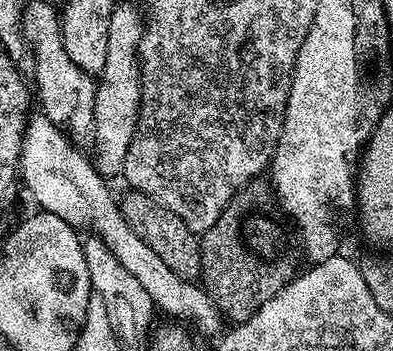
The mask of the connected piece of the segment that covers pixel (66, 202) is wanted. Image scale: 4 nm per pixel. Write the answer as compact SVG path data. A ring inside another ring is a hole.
M43 112L37 113L37 118L32 116L27 119L27 129L24 131L20 150L18 178L19 181L24 181L25 188L32 193L36 206L41 211L60 216L72 227L85 226L88 232L102 239L106 248L110 248L110 252L118 256L122 268L126 268L126 272L130 272L130 276L135 276L138 284L146 288L152 305L161 315L169 314L172 317L169 319L172 320L186 318L202 333L219 335L222 315L204 291L203 285L179 278L177 274L170 272L170 268L166 268L166 264L162 264L158 254L145 244L142 236L138 236L138 232L134 232L134 228L126 224L117 195L112 195L112 190L108 187L111 185L97 173L89 157L75 149L78 148L72 139Z

